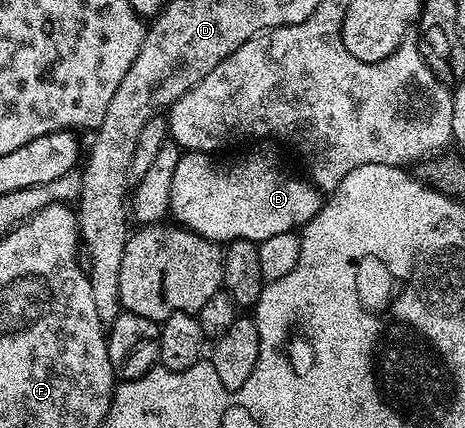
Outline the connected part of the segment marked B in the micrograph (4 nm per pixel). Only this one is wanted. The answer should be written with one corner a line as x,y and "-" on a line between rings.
183,152
176,163
176,175
172,175
170,213
183,229
190,229
210,241
229,243
248,239
263,241
272,235
284,235
301,230
322,210
324,197
309,180
293,177
280,162
266,153
250,153
246,161
218,161
209,153

